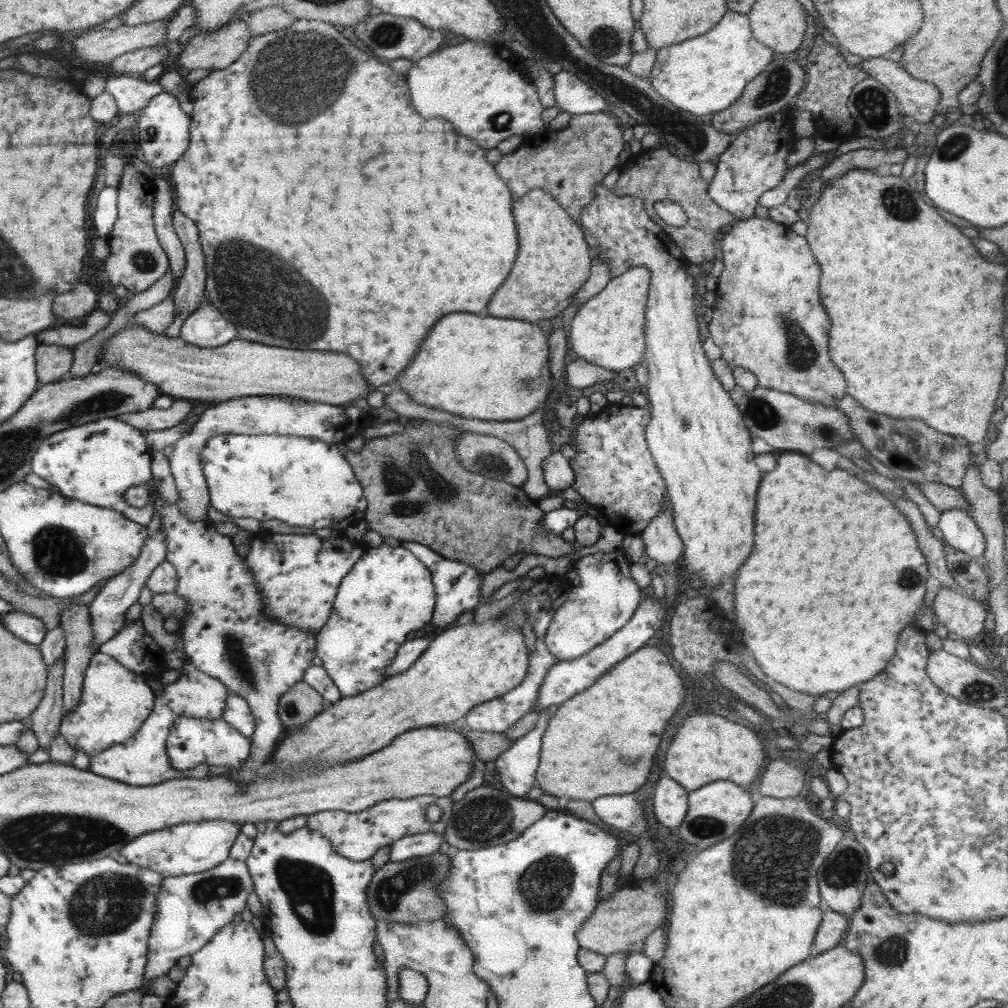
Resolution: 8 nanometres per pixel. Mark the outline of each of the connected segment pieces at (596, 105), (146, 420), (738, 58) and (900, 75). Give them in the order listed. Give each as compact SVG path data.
M568 71L558 72L553 76L554 79L554 97L555 105L561 108L562 111L568 114L584 114L592 112L606 112L613 115L621 114L621 111L616 108L612 109L612 103L606 101L604 97L600 96L595 90L592 90L583 80L580 80L575 74Z
M173 398L173 403L168 409L152 406L148 410L118 414L116 418L144 433L149 430L166 430L176 426L182 420L186 420L186 416L194 404L193 400Z
M727 9L712 30L658 51L650 82L672 105L694 116L714 115L736 103L746 85L764 71L773 58L774 51L754 39L748 18Z
M872 57L859 66L891 90L903 113L912 116L916 122L926 124L940 113L940 91L929 82L910 76L898 63L884 60L883 57Z

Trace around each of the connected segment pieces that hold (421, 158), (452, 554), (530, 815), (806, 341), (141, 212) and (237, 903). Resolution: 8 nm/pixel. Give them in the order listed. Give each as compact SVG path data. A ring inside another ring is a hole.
M293 19L288 28L252 36L248 49L240 58L223 70L212 71L193 85L188 100L194 105L190 115L188 150L173 165L170 180L176 192L176 207L193 220L199 230L207 274L202 305L209 303L215 306L236 326L240 339L258 340L268 346L296 350L344 352L360 364L365 379L377 388L381 384L390 384L400 376L400 372L408 366L408 362L424 342L428 328L432 328L444 314L486 314L488 302L506 280L518 254L518 236L512 218L514 194L494 172L492 164L488 164L484 150L474 140L452 132L450 124L444 118L422 118L412 106L406 76L394 72L380 57L364 54L364 50L356 50L352 42L346 42L339 27L320 20ZM320 310L326 310L322 336Z
M401 417L399 422L405 426L404 430L401 430L401 432L397 432L396 434L374 437L364 443L364 446L362 446L360 450L357 450L357 452L348 448L344 441L336 444L344 455L344 458L350 463L358 482L362 485L364 498L367 499L365 520L366 523L368 523L368 527L370 527L370 531L376 531L381 537L397 538L400 542L418 542L420 545L435 551L444 560L465 562L466 564L472 565L482 574L486 574L493 571L498 566L502 566L504 560L516 553L525 552L550 558L558 558L570 555L570 553L574 552L574 549L577 548L575 545L566 542L561 536L558 537L554 536L554 534L548 534L548 532L540 526L542 517L544 517L544 511L540 510L537 502L531 499L521 486L512 486L501 480L482 477L480 474L466 470L459 464L459 460L455 457L455 440L462 432L466 432L466 430L462 431L458 426L447 424L447 422L431 422L420 418Z
M478 787L470 790L460 801L454 802L448 829L443 834L452 850L478 850L500 845L518 838L524 829L545 815L546 807L536 800L510 796L504 790Z
M752 217L746 220L737 220L732 229L723 236L721 240L722 258L724 268L721 275L717 278L717 289L715 303L712 307L712 321L708 326L709 336L711 336L722 351L722 358L740 368L748 370L749 374L757 378L757 382L764 388L777 390L778 392L787 392L793 394L806 402L814 404L823 404L824 406L837 406L841 398L846 396L846 381L842 372L828 360L828 332L830 332L830 318L826 310L820 304L820 294L818 294L818 280L820 280L820 266L814 260L812 252L808 250L806 237L794 233L790 226L774 222L772 219Z
M127 157L117 191L117 219L106 236L110 254L105 258L104 272L110 286L124 286L130 295L138 294L152 286L169 269L169 258L159 243L153 223L155 184L144 174L137 172Z
M230 858L201 873L163 877L155 897L157 911L149 936L142 994L155 978L167 975L179 958L193 955L206 946L225 924L246 908L246 900L253 892L255 884L245 861Z

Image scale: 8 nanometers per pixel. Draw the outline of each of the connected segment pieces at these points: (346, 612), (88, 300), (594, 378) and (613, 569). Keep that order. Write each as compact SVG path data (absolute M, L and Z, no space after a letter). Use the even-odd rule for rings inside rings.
M384 543L379 548L369 548L366 546L363 548L362 555L360 556L360 559L358 559L358 562L354 564L354 566L348 571L348 574L346 574L344 579L342 579L342 584L340 584L338 593L335 596L336 600L333 602L329 619L316 634L316 656L318 656L322 661L322 667L327 670L327 673L334 681L334 684L340 691L342 697L356 696L382 684L382 681L387 678L385 675L385 668L394 661L396 651L398 651L400 646L407 641L406 636L408 636L408 633L422 630L424 626L431 621L436 604L435 596L436 591L434 591L434 585L432 585L432 574L430 570L418 561L412 552L405 550L402 546L391 548Z
M81 281L72 290L53 298L52 311L57 316L57 322L64 325L75 318L84 318L94 311L97 304L96 292L85 281Z
M573 354L566 361L567 384L572 388L586 388L596 383L602 383L611 380L615 374L608 369L577 357ZM572 358L572 360L570 360Z
M621 548L610 554L604 554L602 551L596 552L576 561L575 569L580 577L580 585L569 588L568 598L553 614L552 622L545 634L546 650L552 654L552 658L556 658L557 661L572 661L581 658L596 645L610 638L632 618L642 601L642 592L631 576L630 567L631 562L625 558Z

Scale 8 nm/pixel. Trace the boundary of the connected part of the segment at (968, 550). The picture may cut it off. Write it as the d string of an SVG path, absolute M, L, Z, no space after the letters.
M964 509L943 510L935 529L944 544L978 560L985 554L985 539Z

